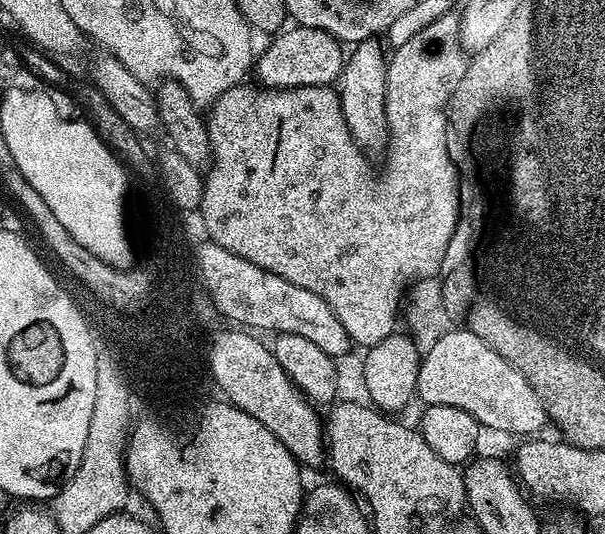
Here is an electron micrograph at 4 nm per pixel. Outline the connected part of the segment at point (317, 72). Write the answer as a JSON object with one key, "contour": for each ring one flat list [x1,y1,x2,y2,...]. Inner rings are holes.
{"contour":[[292,24,270,38,267,50,258,54,253,65,258,84,272,89,292,89,293,87,334,86,343,73,345,60,344,46,333,35,317,31,317,27]]}

